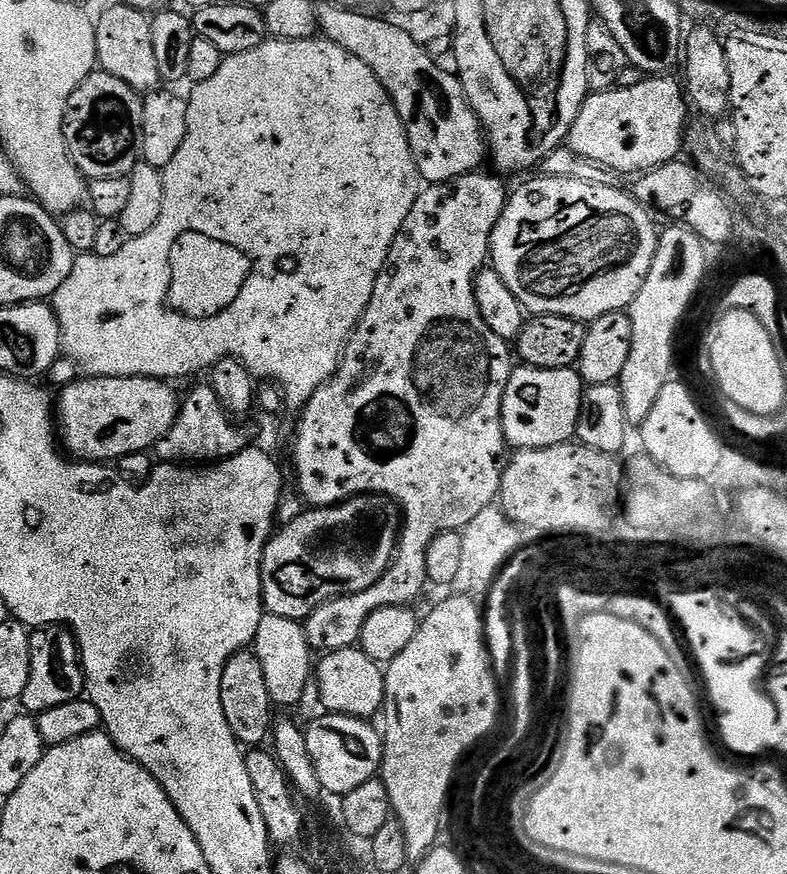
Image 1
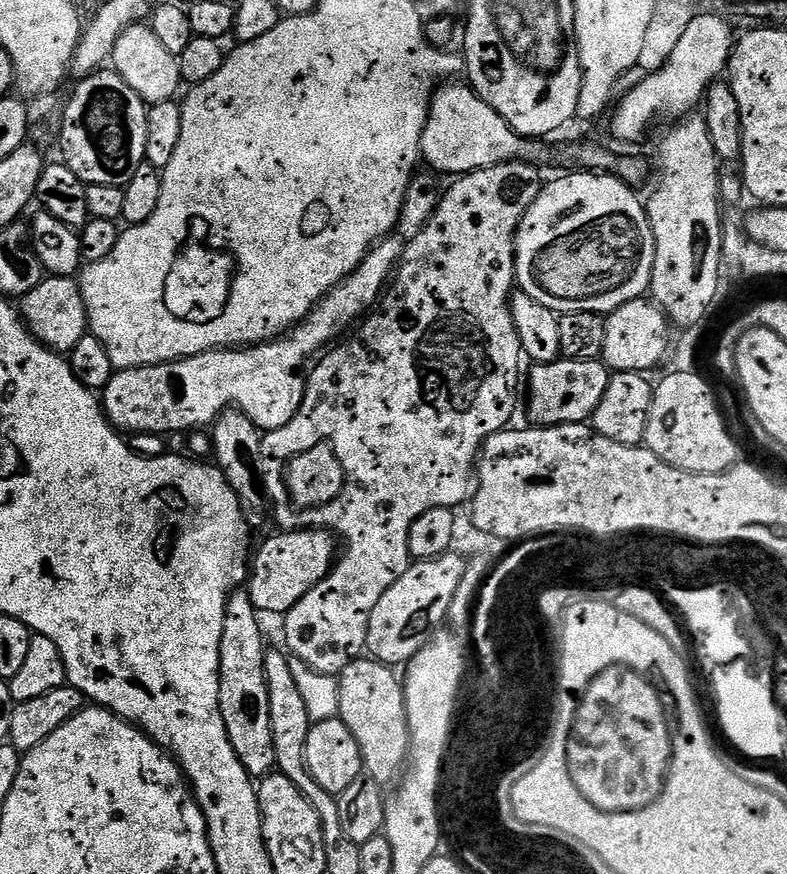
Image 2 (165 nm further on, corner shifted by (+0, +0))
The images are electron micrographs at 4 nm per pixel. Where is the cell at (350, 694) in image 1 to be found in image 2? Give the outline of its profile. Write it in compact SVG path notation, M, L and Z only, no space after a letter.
M351 660L339 674L338 718L354 734L364 759L364 772L382 786L405 771L408 763L408 719L404 705L404 686L399 675L379 660Z

